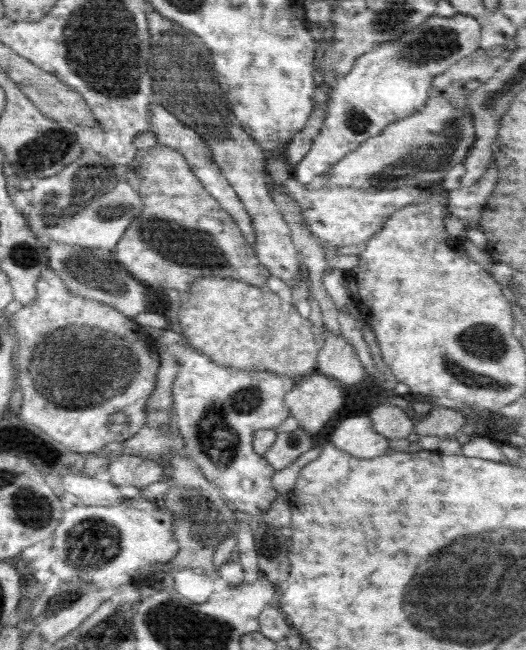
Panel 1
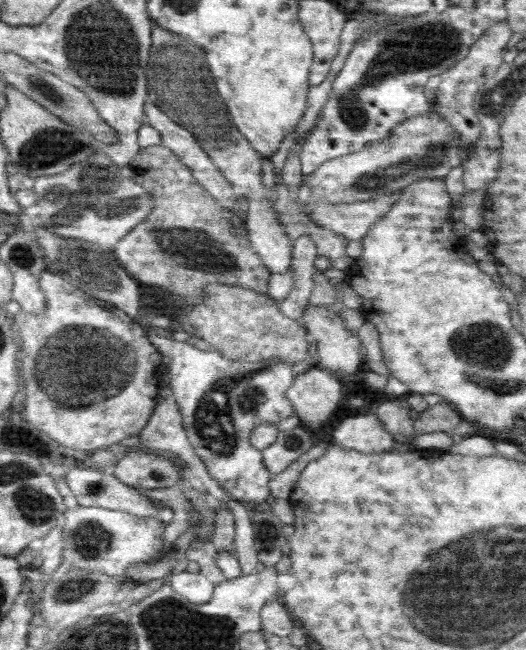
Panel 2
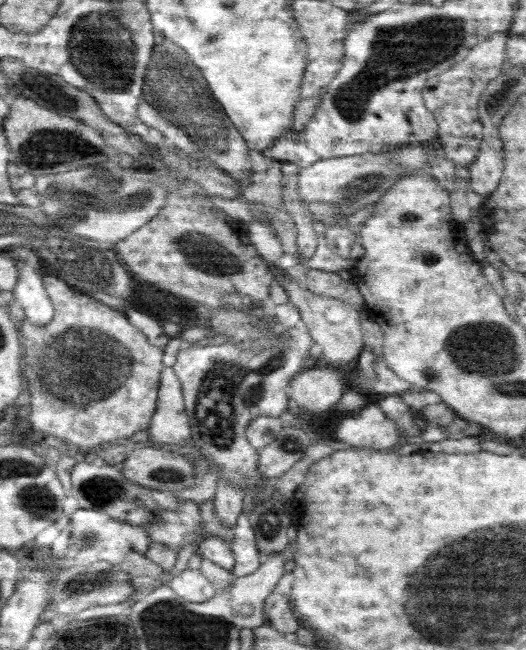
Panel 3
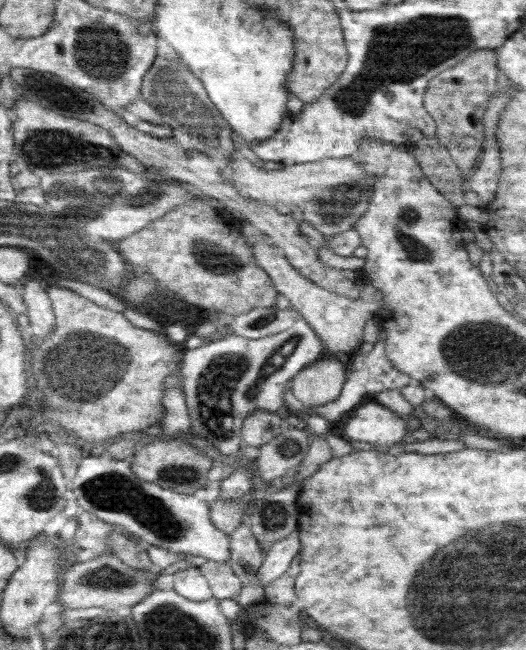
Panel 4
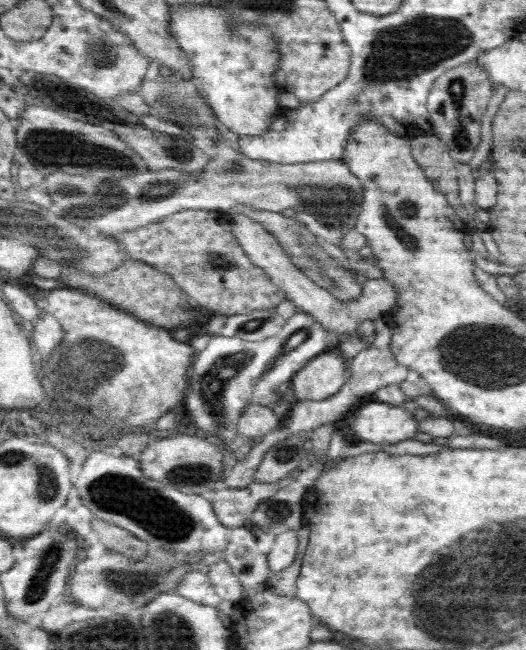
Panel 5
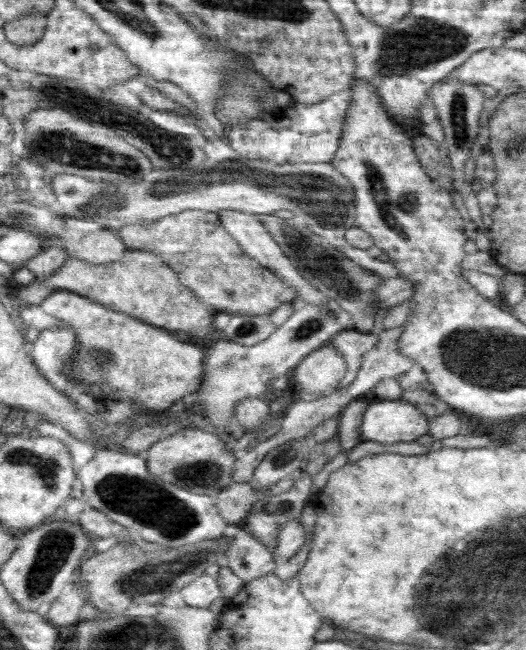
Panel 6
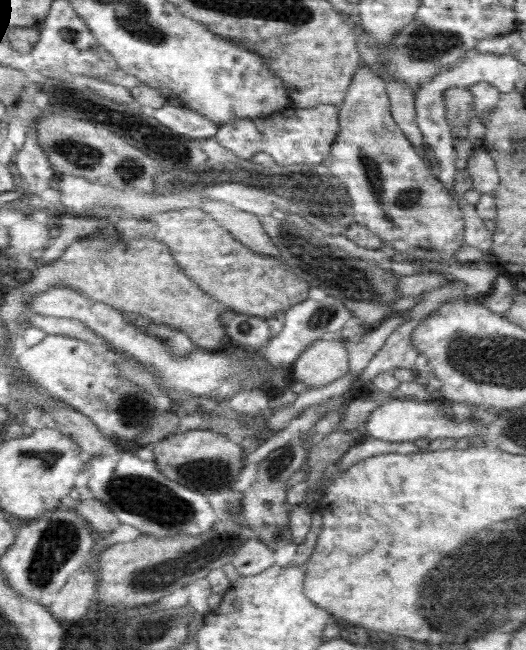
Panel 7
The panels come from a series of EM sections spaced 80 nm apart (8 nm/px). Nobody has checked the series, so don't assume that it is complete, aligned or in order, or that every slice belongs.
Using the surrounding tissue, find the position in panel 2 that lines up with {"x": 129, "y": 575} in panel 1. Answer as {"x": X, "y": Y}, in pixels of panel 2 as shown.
{"x": 129, "y": 575}

